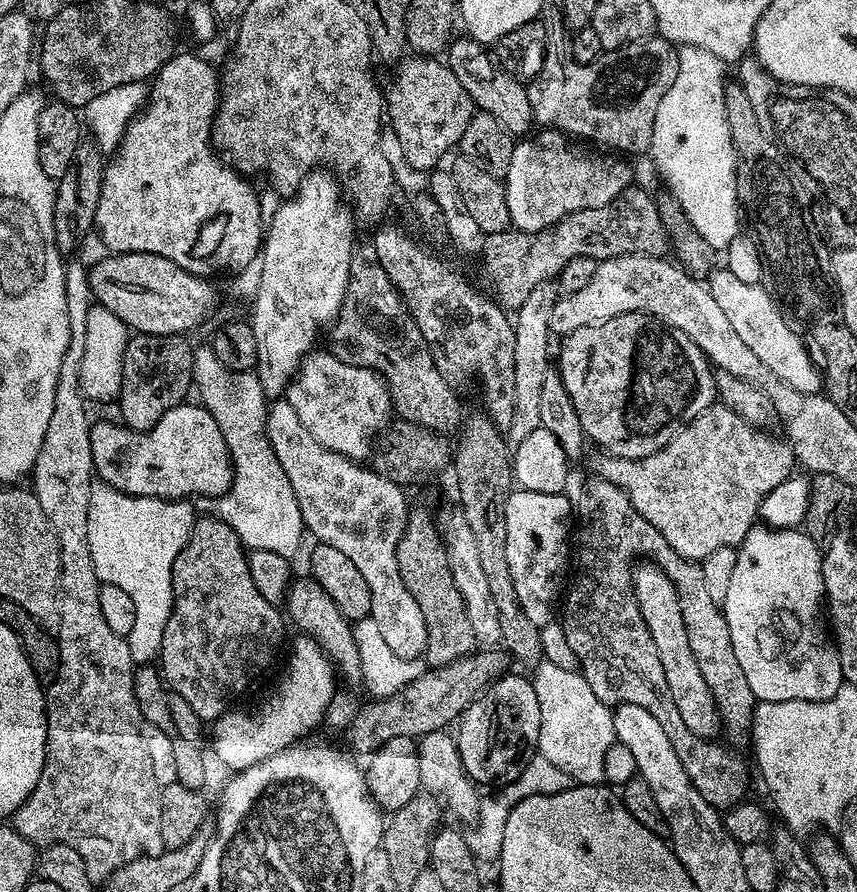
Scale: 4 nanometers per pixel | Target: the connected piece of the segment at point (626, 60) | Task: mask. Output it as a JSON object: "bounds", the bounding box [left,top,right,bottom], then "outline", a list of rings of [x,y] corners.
{"bounds":[527,26,678,154],"outline":[[[560,26],[554,32],[550,56],[556,61],[552,64],[545,58],[542,70],[527,85],[532,119],[537,125],[563,130],[571,137],[620,154],[651,149],[658,106],[678,74],[677,45],[653,34],[624,48],[605,51],[593,64],[583,64],[574,58],[569,29]]]}

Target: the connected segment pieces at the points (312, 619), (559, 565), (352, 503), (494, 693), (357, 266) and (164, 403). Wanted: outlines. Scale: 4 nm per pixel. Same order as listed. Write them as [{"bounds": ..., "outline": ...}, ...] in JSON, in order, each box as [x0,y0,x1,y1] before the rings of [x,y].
[{"bounds":[286,574,361,684],"outline":[[[304,574],[301,580],[300,577],[293,579],[292,586],[288,589],[286,616],[291,623],[293,620],[304,631],[301,633],[305,637],[320,643],[320,648],[327,653],[343,679],[345,676],[352,684],[361,683],[358,648],[355,646],[352,633],[353,625],[340,613],[334,598],[330,598],[330,594],[322,588],[319,582],[313,580],[311,575]]]},{"bounds":[506,490,574,629],"outline":[[[523,490],[513,491],[506,502],[506,556],[510,561],[510,574],[514,578],[514,590],[518,593],[518,602],[534,622],[536,628],[542,629],[554,620],[552,607],[556,599],[561,599],[562,589],[569,575],[570,552],[568,556],[568,544],[570,548],[570,537],[574,532],[574,504],[567,495],[558,493],[534,493]]]},{"bounds":[267,398,428,660],"outline":[[[276,398],[267,405],[267,438],[272,444],[278,462],[282,464],[290,484],[294,488],[294,495],[301,507],[304,527],[312,532],[321,544],[329,544],[337,550],[342,550],[354,566],[358,566],[358,574],[366,578],[366,586],[370,586],[372,595],[371,618],[378,622],[379,631],[387,645],[400,654],[402,658],[415,660],[424,656],[428,645],[428,627],[426,618],[422,614],[422,606],[414,602],[414,594],[406,590],[406,582],[402,582],[402,574],[398,570],[398,542],[406,530],[406,522],[410,511],[410,503],[404,497],[405,489],[390,478],[380,476],[371,467],[322,446],[318,438],[306,428],[298,418],[294,406],[286,398]]]},{"bounds":[455,674,542,785],"outline":[[[505,674],[461,714],[455,729],[462,766],[477,785],[513,784],[538,754],[542,710],[531,679]]]},{"bounds":[330,242,462,430],"outline":[[[364,242],[352,253],[346,294],[330,331],[338,343],[345,344],[353,352],[351,355],[355,363],[383,376],[403,419],[433,430],[456,430],[461,427],[462,411],[460,400],[456,397],[457,389],[439,373],[428,344],[423,340],[394,282],[390,282],[386,270],[382,270],[376,248],[371,242]]]},{"bounds":[118,333,194,432],"outline":[[[135,333],[128,339],[123,358],[122,390],[118,397],[121,421],[136,432],[153,428],[163,414],[183,403],[193,389],[194,348],[183,333],[156,335]]]}]

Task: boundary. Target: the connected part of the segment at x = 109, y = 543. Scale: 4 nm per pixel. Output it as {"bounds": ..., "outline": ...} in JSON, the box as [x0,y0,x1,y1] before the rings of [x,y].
{"bounds":[88,482,198,666],"outline":[[[103,482],[92,489],[88,541],[94,568],[104,584],[122,586],[134,598],[134,630],[126,637],[132,659],[148,666],[160,655],[164,631],[172,616],[172,571],[178,554],[188,544],[198,512],[187,499],[128,496]]]}

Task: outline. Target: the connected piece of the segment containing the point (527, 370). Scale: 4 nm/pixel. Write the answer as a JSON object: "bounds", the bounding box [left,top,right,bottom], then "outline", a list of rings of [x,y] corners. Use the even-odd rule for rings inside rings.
{"bounds":[506,280,559,443],"outline":[[[543,280],[530,290],[529,297],[516,310],[514,318],[515,348],[514,348],[514,378],[516,379],[516,394],[514,417],[506,431],[509,441],[518,443],[528,437],[533,430],[541,427],[541,395],[544,390],[544,380],[549,377],[548,344],[552,335],[552,316],[559,300],[559,285],[553,280]]]}

